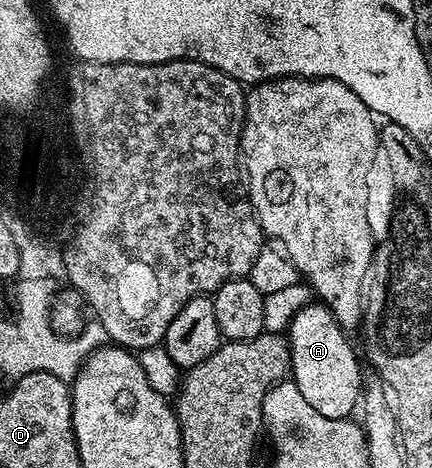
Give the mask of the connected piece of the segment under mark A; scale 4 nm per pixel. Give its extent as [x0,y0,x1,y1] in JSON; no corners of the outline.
[290,304,365,418]

